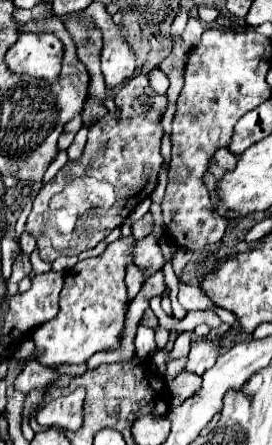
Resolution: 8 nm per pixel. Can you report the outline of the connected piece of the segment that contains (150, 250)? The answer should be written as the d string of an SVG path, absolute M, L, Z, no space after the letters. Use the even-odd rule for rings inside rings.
M152 203L150 212L154 215L154 221L156 221L152 235L138 241L132 249L132 263L144 273L144 279L152 277L156 271L162 271L164 265L168 263L168 259L164 258L160 247L158 247L158 239L165 233L161 205Z

